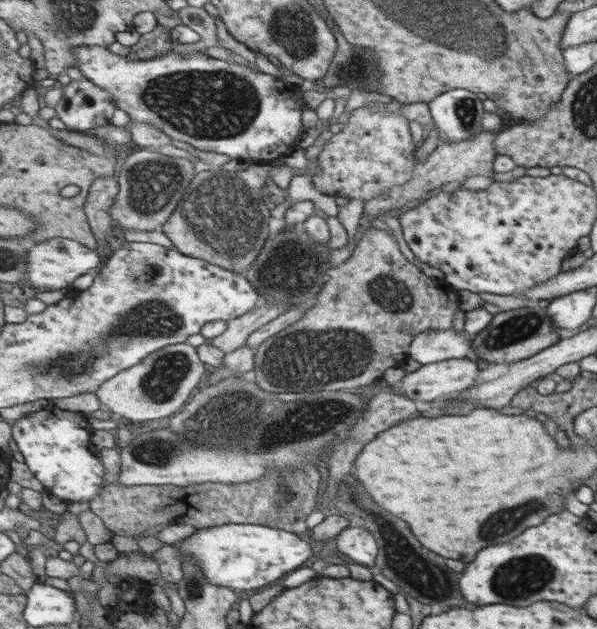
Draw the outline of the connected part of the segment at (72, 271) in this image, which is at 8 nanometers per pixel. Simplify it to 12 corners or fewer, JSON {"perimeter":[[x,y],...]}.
{"perimeter":[[79,240],[30,244],[25,281],[71,288],[96,273],[105,252]]}

